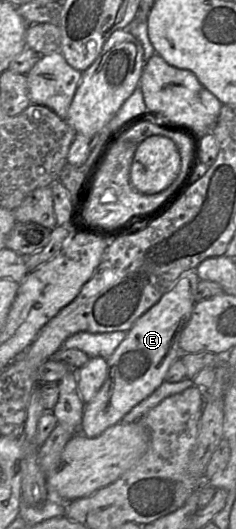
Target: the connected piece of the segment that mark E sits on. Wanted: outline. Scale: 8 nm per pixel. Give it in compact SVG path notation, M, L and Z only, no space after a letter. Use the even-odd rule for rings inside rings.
M196 269L184 272L174 283L173 287L134 322L133 326L127 332L126 338L107 360L108 372L102 387L85 406L80 426L80 432L85 436L89 438L97 437L108 427L121 422L123 417L129 413L135 405L150 396L165 381L169 367L182 355L179 348L179 337L196 304L195 290L199 280Z

